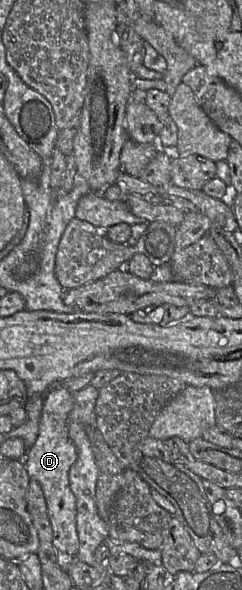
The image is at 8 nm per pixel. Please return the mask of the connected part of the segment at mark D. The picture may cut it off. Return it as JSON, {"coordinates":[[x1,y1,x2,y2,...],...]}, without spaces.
{"coordinates":[[62,386,52,387,45,393,39,420,38,437,23,459,23,464,30,479,36,480,44,493,48,517,53,531,53,546,57,556,57,563,64,571,67,571,79,560,76,498,69,484,69,472,78,456,67,429,67,418,73,408,73,403,72,393]]}

